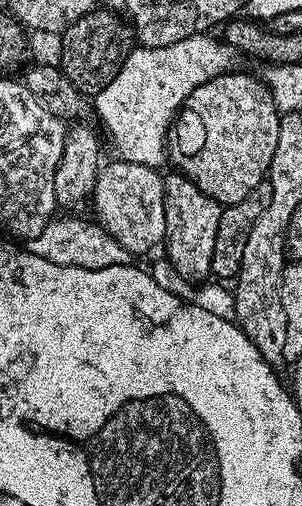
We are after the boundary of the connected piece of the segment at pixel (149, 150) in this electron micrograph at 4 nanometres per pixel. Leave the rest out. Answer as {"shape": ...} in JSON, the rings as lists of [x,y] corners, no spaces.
{"shape":[[[212,34],[189,35],[186,39],[170,43],[166,47],[135,46],[135,51],[133,48],[122,60],[122,68],[118,70],[116,77],[112,77],[109,85],[97,92],[97,116],[106,115],[105,119],[101,121],[106,129],[114,127],[114,130],[110,133],[112,141],[115,141],[118,145],[118,151],[122,159],[130,155],[130,158],[126,161],[127,163],[139,163],[145,167],[155,169],[161,168],[161,163],[165,164],[168,159],[168,151],[164,146],[164,140],[183,100],[200,85],[212,81],[217,75],[225,75],[231,70],[230,54],[232,54],[232,48],[229,42],[217,43],[210,35]]]}

